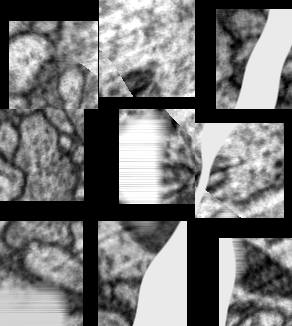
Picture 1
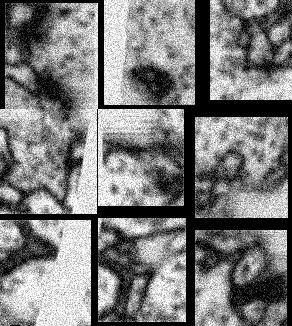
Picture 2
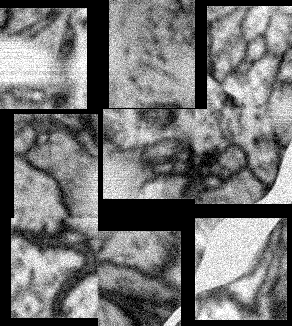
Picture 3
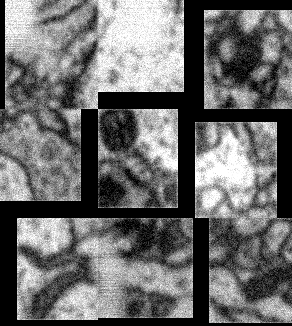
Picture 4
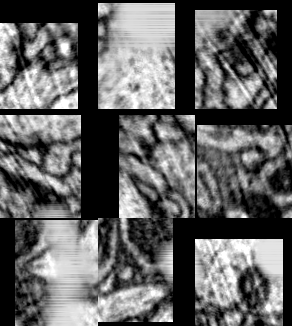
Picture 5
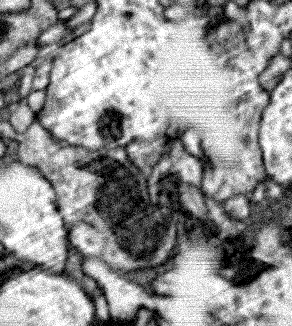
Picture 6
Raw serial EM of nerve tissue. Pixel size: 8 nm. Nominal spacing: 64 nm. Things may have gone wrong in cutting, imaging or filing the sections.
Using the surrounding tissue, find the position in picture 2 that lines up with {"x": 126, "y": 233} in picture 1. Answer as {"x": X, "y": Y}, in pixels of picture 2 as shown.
{"x": 126, "y": 179}

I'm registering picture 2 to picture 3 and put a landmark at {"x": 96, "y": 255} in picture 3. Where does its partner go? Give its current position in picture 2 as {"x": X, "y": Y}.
{"x": 34, "y": 228}

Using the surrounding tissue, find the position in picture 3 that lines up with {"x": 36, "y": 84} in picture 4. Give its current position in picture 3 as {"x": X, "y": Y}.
{"x": 29, "y": 90}

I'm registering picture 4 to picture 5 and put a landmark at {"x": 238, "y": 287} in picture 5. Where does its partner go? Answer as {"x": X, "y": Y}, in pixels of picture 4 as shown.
{"x": 131, "y": 130}

